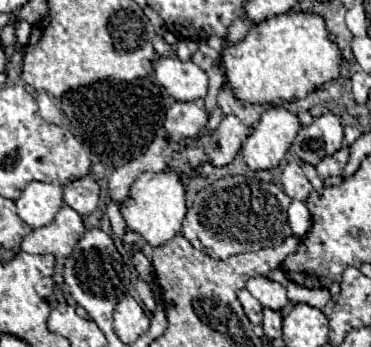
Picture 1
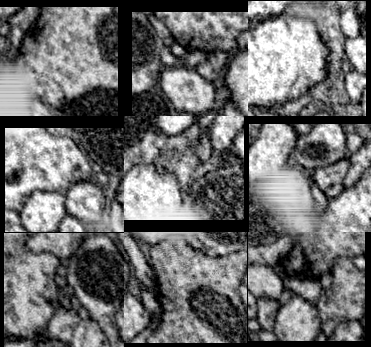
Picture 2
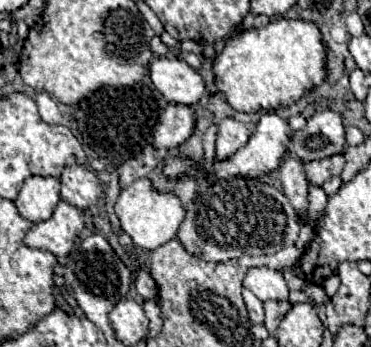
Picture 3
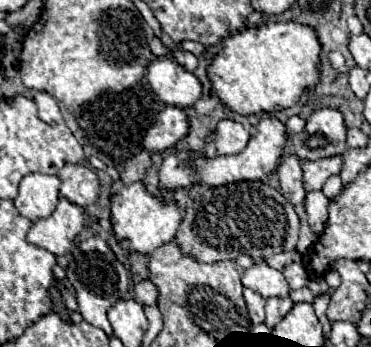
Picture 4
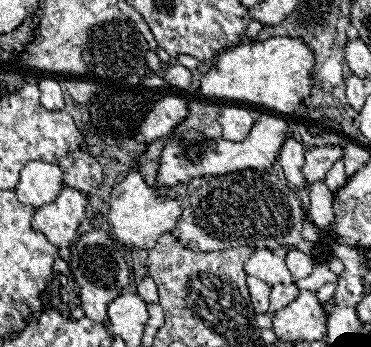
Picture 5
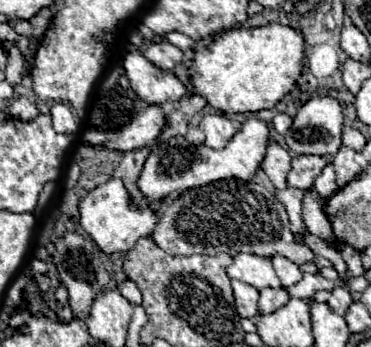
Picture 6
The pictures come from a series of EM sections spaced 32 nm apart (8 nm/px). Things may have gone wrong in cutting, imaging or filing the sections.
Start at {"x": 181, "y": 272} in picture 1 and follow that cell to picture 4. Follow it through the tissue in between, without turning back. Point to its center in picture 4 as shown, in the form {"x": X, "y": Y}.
{"x": 203, "y": 308}

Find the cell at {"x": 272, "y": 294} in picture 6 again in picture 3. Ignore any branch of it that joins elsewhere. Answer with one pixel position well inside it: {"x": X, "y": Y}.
{"x": 275, "y": 312}

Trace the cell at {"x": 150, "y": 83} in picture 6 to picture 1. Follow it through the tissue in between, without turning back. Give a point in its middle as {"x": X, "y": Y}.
{"x": 186, "y": 81}

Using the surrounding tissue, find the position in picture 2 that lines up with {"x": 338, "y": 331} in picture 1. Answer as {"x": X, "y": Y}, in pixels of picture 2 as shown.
{"x": 332, "y": 325}

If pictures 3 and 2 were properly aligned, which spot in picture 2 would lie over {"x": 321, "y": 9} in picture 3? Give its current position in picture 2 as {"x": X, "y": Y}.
{"x": 316, "y": 9}

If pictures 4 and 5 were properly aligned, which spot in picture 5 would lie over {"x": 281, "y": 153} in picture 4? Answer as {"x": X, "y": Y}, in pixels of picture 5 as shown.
{"x": 285, "y": 139}

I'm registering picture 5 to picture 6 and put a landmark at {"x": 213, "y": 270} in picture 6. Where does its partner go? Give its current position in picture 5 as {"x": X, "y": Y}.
{"x": 230, "y": 266}

